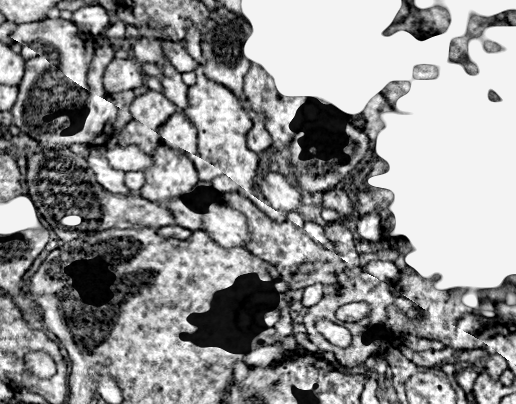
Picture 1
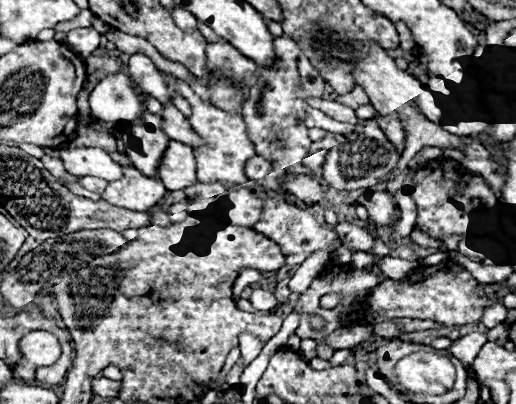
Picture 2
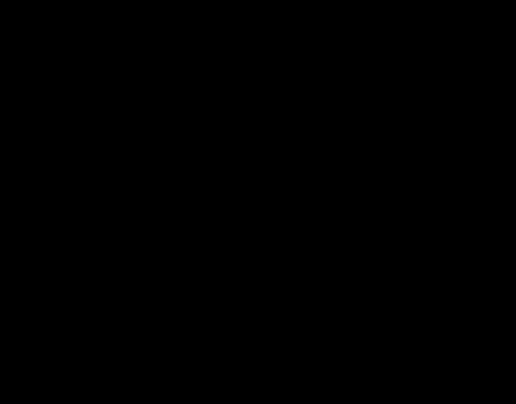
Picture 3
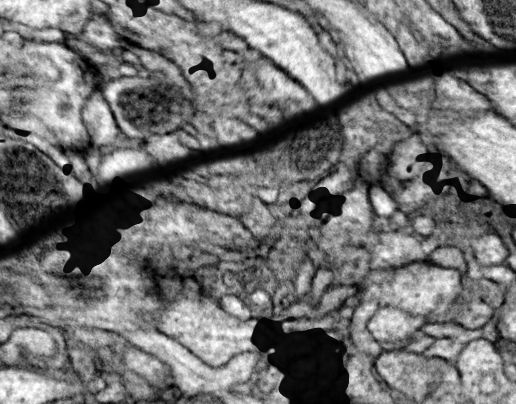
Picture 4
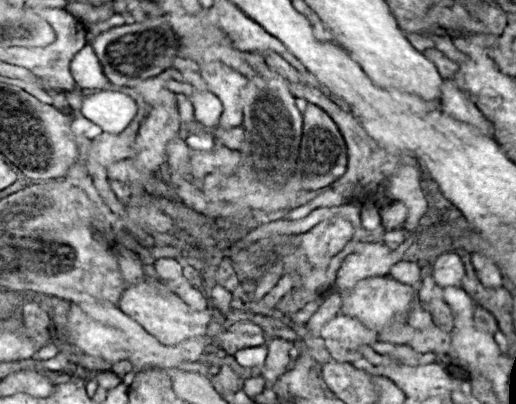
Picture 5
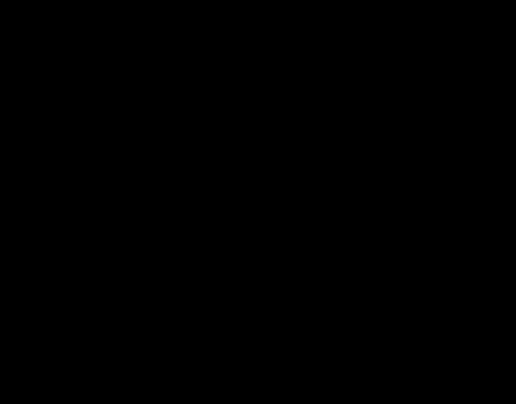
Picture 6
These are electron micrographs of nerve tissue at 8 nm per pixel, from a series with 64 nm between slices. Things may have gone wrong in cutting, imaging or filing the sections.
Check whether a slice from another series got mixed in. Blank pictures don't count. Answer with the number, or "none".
none

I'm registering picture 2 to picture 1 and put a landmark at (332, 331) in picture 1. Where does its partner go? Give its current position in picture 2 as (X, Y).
(313, 320)

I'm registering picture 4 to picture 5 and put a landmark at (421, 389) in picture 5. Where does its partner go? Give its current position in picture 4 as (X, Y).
(473, 364)

